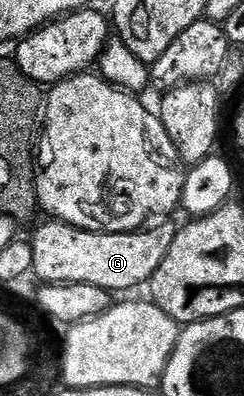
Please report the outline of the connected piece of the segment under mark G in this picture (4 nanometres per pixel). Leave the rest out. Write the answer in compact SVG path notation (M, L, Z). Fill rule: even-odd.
M46 219L28 241L32 249L33 276L38 276L39 282L47 285L92 283L92 287L111 291L145 286L156 267L160 267L164 255L168 255L176 232L175 226L170 225L149 229L136 233L93 233L57 219Z

